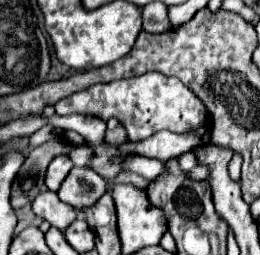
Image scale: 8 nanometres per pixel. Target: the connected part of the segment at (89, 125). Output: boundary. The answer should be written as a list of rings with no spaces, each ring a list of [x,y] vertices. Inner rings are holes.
[[[74,114],[74,116],[52,116],[48,118],[48,124],[52,124],[54,128],[62,128],[62,130],[74,130],[78,134],[82,134],[90,144],[100,144],[106,124],[100,118],[94,116],[82,116],[82,114]]]

